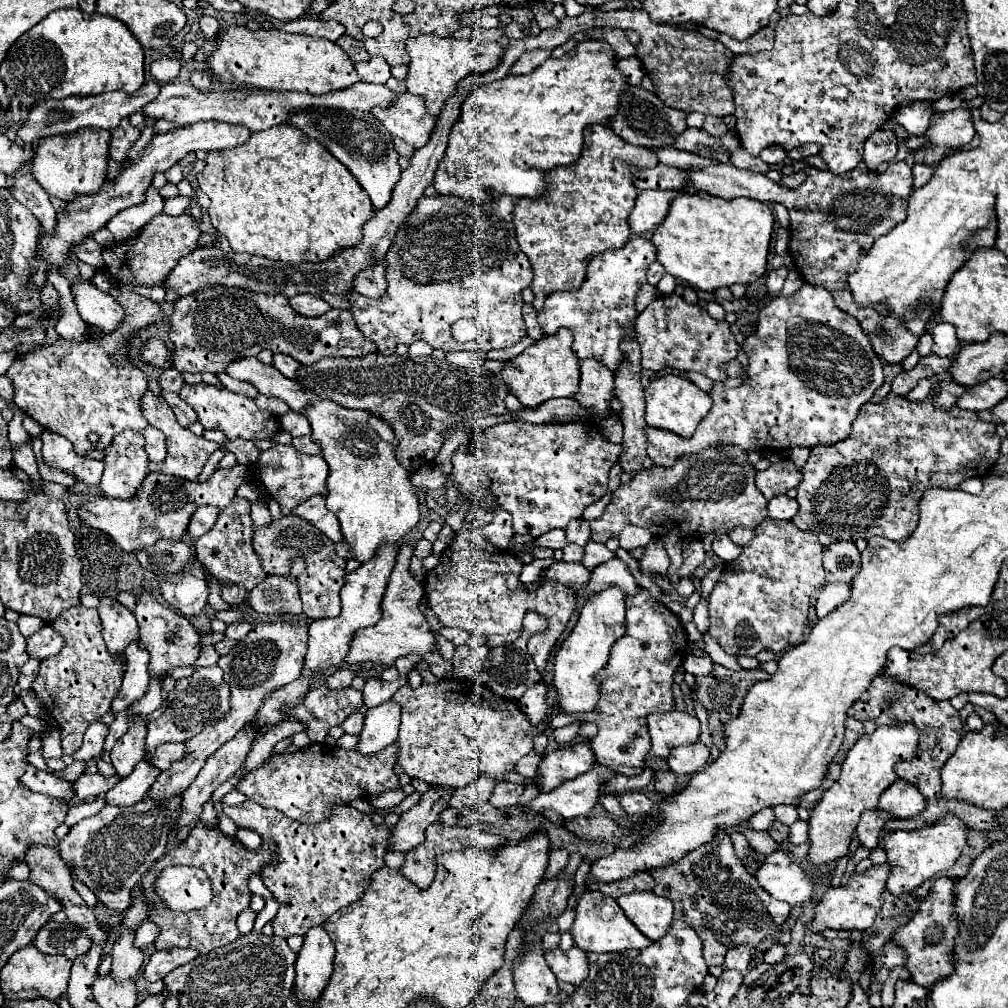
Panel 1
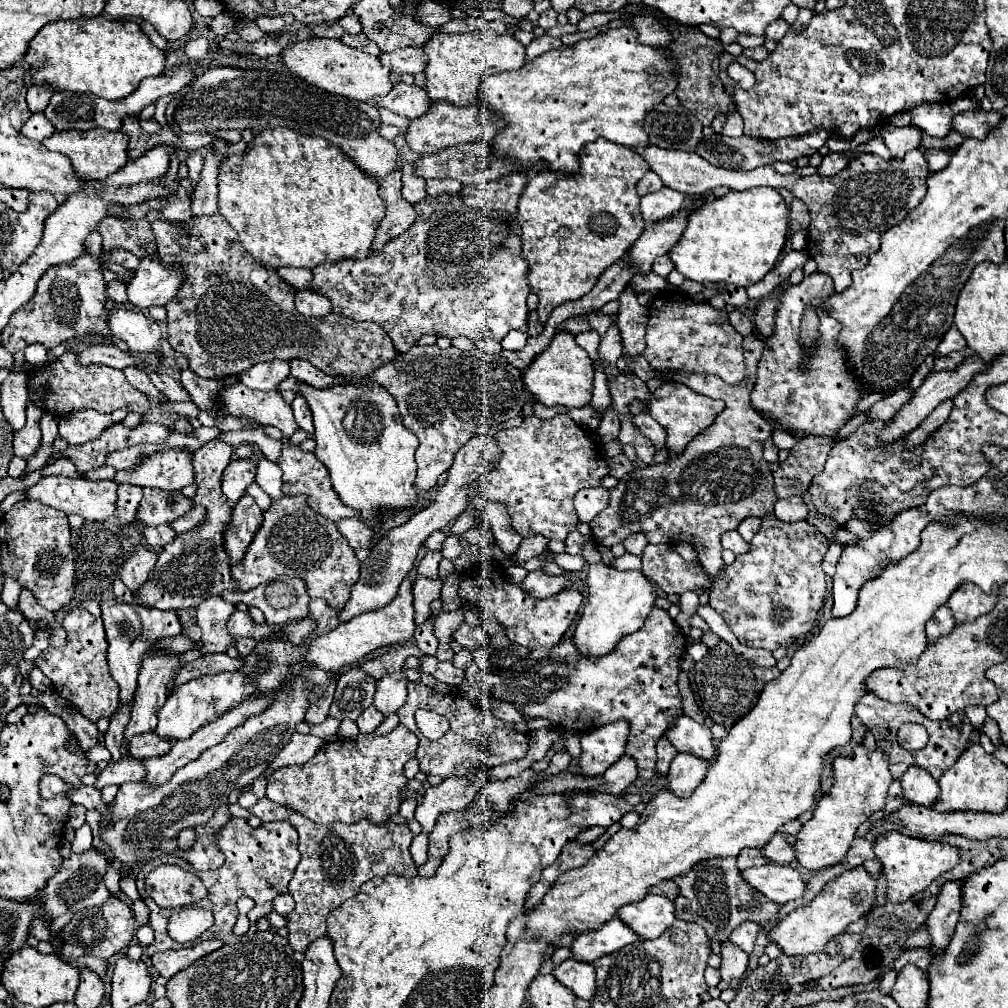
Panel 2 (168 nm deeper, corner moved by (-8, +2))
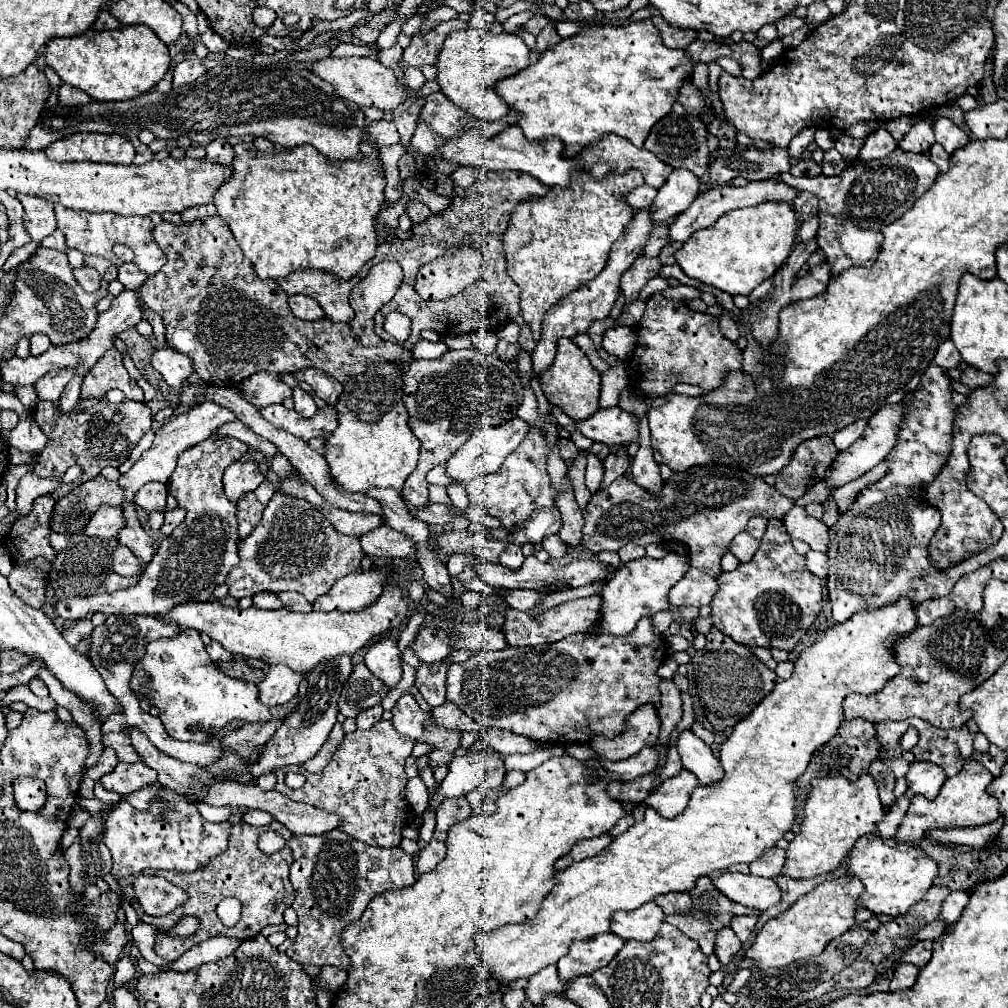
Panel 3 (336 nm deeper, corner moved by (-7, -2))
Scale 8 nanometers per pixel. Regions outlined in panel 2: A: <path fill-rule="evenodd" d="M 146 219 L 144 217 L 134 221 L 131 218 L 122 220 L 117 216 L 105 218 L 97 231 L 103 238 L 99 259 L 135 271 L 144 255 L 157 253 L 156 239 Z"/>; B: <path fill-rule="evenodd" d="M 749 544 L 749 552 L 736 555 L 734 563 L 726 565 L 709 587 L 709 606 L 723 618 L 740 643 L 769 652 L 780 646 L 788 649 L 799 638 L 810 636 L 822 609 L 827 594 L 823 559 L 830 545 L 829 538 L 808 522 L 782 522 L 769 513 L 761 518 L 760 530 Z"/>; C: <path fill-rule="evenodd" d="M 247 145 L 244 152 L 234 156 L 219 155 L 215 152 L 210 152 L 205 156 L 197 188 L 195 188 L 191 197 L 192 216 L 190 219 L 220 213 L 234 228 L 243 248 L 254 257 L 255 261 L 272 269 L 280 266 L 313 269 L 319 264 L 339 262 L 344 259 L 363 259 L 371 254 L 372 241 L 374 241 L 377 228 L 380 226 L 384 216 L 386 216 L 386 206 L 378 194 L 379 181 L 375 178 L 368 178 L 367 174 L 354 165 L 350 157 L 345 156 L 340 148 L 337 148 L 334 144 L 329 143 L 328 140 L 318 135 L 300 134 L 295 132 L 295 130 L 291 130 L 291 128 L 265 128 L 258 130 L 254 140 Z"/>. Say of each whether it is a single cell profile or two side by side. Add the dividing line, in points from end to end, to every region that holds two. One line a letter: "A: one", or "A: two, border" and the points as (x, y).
A: two, border (102, 250), (125, 248), (135, 253), (140, 259)
B: one
C: two, border (225, 156), (218, 164), (216, 176), (216, 198), (219, 212)

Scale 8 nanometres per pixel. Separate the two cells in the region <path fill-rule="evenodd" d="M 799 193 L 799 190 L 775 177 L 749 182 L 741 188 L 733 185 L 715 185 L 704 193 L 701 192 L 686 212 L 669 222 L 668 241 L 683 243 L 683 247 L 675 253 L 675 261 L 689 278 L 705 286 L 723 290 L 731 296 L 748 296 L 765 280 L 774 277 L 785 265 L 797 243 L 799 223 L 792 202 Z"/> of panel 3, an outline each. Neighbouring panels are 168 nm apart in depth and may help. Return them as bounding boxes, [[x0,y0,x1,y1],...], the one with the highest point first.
[[668,177,800,243],[675,201,798,296]]

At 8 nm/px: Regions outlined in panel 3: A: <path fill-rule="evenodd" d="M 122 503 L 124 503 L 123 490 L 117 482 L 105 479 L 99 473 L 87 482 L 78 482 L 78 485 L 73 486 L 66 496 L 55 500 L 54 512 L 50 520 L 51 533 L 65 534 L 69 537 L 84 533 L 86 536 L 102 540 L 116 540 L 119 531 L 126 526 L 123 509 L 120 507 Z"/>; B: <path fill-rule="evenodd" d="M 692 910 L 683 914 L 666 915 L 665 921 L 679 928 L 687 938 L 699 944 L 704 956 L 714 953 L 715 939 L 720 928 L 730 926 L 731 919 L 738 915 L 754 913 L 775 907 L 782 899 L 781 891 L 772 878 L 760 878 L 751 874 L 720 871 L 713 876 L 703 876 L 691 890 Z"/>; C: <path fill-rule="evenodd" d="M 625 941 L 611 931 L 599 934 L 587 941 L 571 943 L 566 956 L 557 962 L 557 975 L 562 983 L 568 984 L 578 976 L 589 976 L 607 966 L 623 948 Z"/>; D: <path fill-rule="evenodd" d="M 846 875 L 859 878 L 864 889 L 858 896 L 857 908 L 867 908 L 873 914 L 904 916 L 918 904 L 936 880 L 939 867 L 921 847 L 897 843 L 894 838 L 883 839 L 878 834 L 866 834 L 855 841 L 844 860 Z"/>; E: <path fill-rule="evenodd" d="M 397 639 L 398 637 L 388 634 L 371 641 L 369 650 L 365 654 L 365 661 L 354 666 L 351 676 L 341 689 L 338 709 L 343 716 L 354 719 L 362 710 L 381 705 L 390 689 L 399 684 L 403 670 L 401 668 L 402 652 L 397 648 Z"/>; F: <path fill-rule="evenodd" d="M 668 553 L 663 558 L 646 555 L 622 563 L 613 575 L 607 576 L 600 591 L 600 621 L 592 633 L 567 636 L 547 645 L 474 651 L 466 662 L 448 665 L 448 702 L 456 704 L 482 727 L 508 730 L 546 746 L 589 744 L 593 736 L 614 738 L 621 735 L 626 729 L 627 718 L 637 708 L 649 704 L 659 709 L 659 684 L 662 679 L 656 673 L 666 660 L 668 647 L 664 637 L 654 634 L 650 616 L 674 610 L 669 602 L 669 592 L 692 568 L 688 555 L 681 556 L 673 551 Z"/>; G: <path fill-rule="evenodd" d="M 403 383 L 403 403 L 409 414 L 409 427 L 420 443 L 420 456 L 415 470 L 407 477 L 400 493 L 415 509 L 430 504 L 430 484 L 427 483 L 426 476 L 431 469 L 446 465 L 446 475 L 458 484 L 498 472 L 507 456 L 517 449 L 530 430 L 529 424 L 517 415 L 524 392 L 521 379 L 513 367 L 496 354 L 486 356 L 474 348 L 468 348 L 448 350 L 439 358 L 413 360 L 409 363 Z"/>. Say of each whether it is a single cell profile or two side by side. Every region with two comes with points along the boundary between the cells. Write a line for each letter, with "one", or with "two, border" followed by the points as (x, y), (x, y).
A: two, border (119, 507), (101, 505), (87, 521), (83, 529), (84, 532)
B: two, border (712, 876), (712, 883), (729, 899), (740, 905), (761, 911)
C: one
D: one
E: two, border (364, 662), (376, 676), (389, 689)
F: two, border (649, 617), (644, 616), (627, 635), (592, 632)
G: two, border (516, 415), (496, 425), (483, 426), (477, 429), (450, 456), (446, 464)

